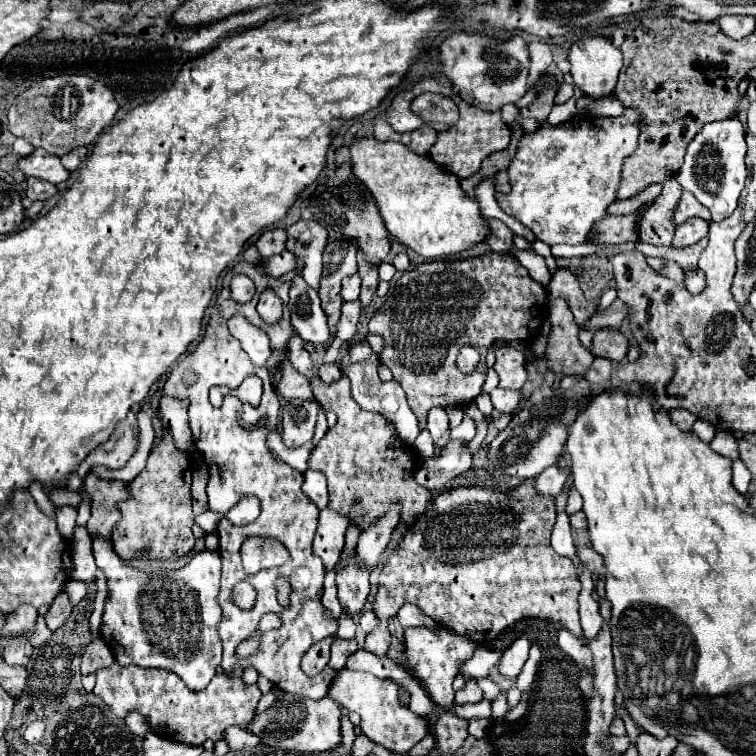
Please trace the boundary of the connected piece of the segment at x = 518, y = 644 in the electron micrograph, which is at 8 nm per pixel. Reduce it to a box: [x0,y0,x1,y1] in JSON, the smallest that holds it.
[500,637,530,677]

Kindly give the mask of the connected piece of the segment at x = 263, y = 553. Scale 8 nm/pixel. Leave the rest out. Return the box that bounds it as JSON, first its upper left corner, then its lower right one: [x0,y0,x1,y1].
[242,537,288,575]

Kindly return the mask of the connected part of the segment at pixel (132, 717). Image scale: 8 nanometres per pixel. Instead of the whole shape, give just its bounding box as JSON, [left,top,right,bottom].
[124,711,150,737]

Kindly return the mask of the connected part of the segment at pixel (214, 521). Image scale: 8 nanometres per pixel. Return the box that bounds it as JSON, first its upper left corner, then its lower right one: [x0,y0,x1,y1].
[195,510,224,532]

